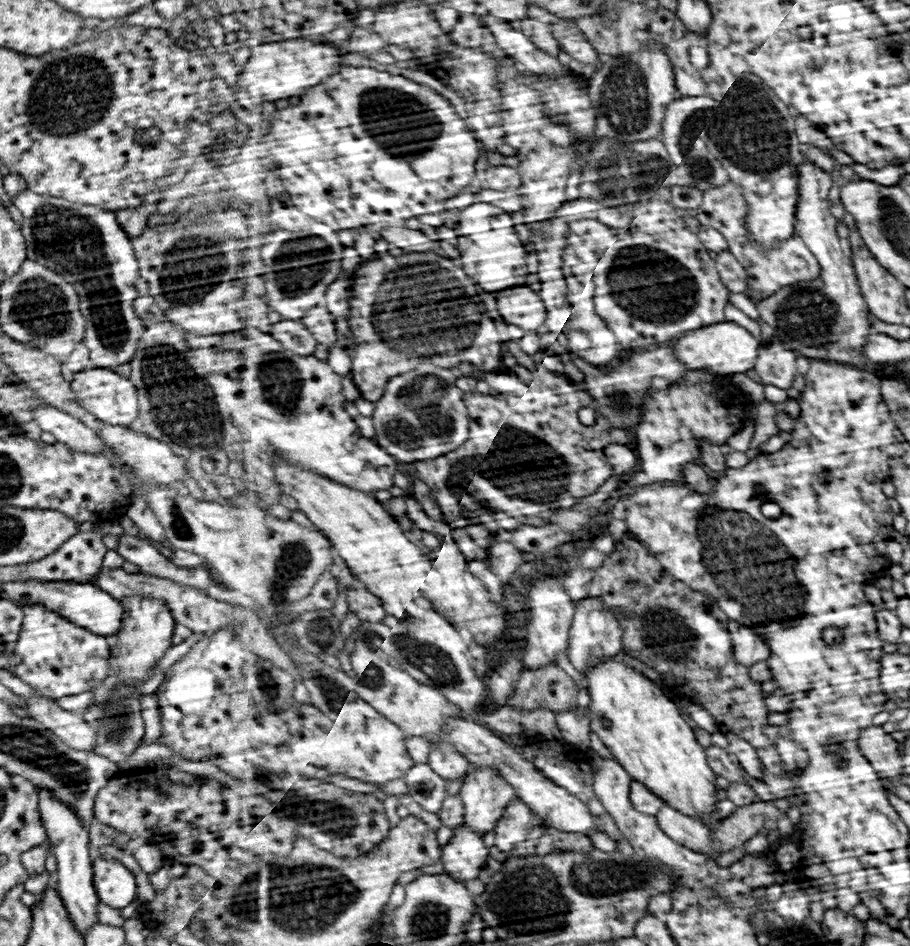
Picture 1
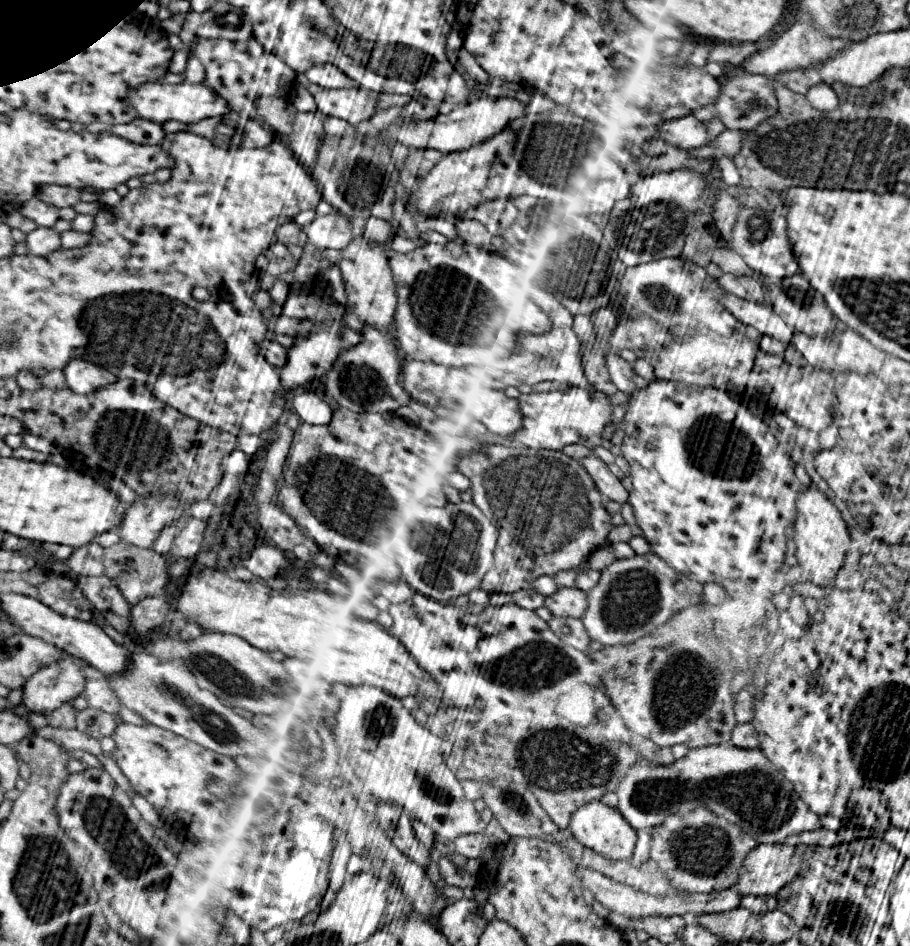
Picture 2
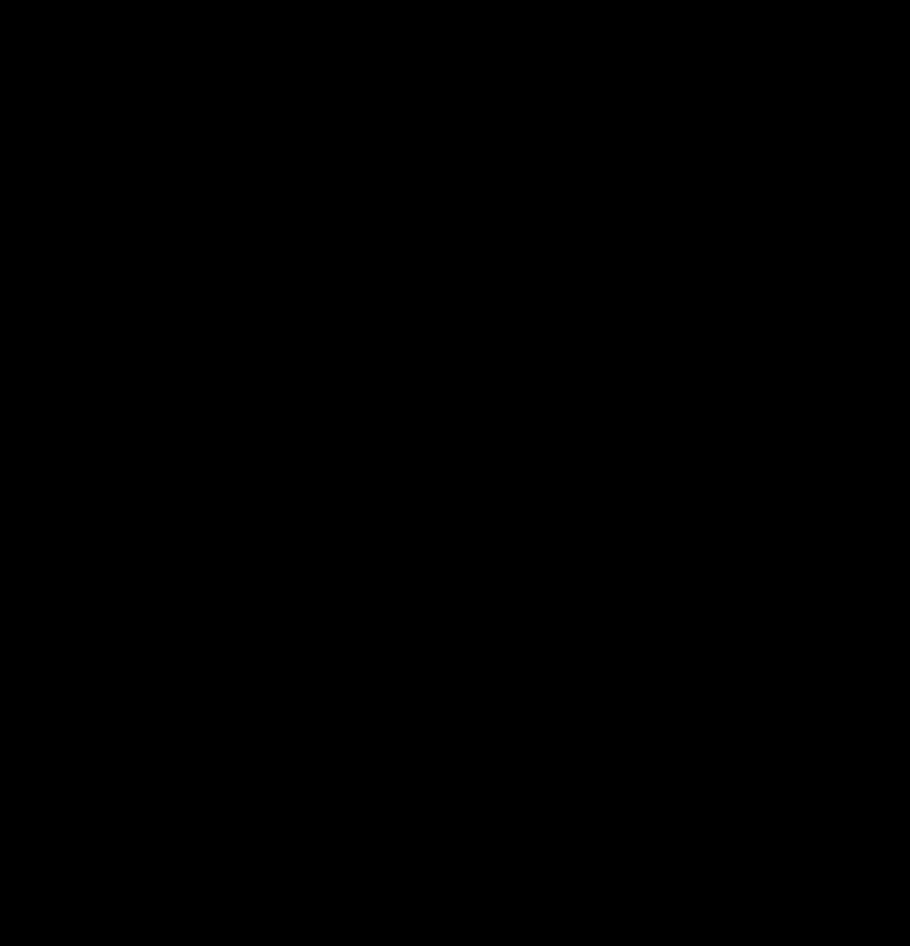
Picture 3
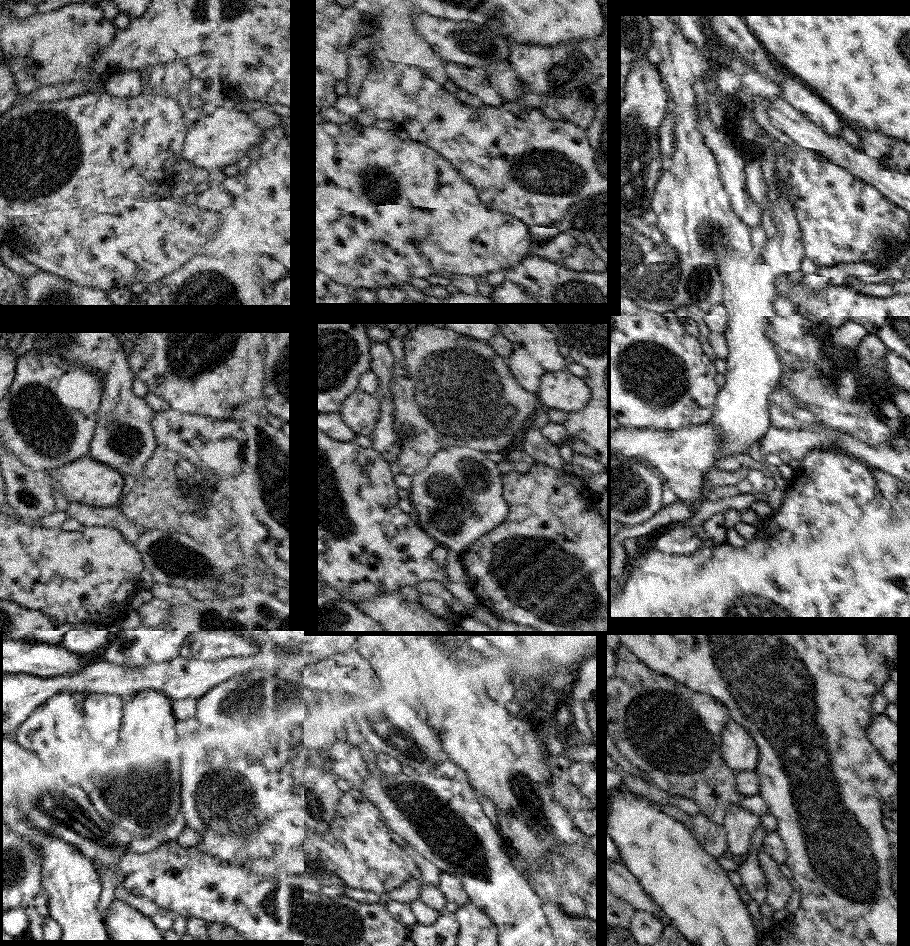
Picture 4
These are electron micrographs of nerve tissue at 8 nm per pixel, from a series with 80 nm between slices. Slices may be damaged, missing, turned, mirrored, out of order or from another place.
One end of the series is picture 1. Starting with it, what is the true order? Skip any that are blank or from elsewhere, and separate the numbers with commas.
1, 2, 4

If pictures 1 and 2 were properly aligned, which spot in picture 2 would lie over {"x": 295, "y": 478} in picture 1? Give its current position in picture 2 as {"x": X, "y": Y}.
{"x": 444, "y": 693}

